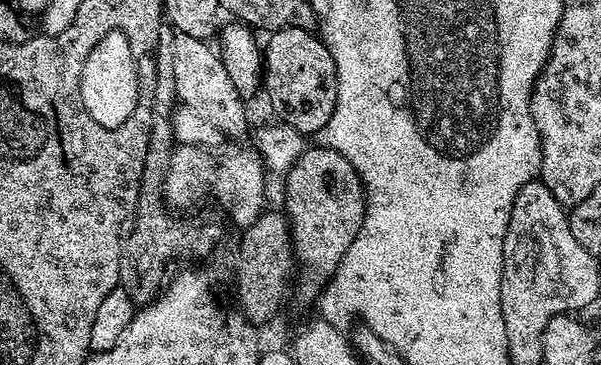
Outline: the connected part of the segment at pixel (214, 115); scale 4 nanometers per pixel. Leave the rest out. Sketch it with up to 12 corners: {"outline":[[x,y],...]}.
{"outline":[[177,34],[176,101],[230,139],[245,130],[246,103],[220,53]]}

